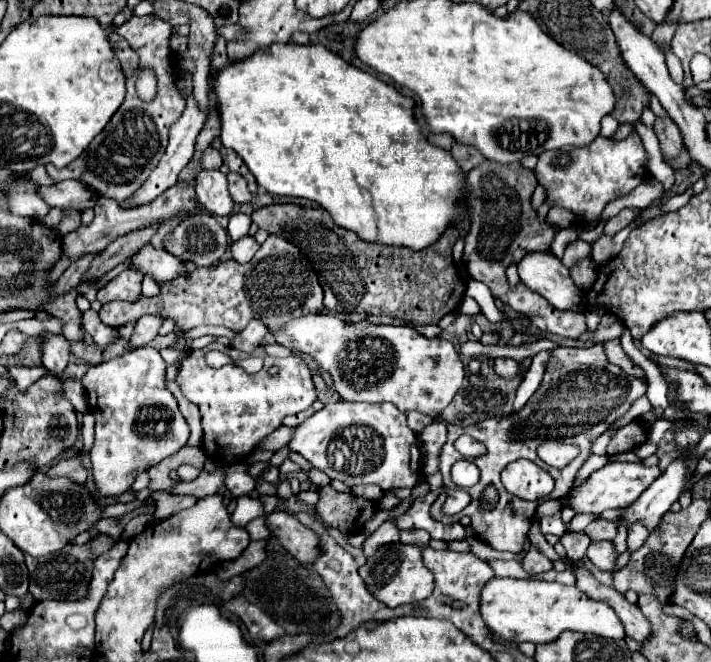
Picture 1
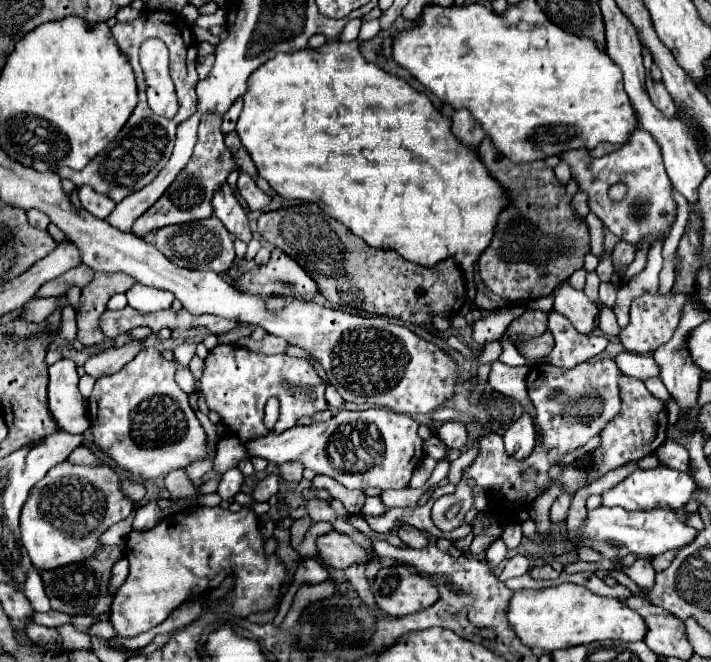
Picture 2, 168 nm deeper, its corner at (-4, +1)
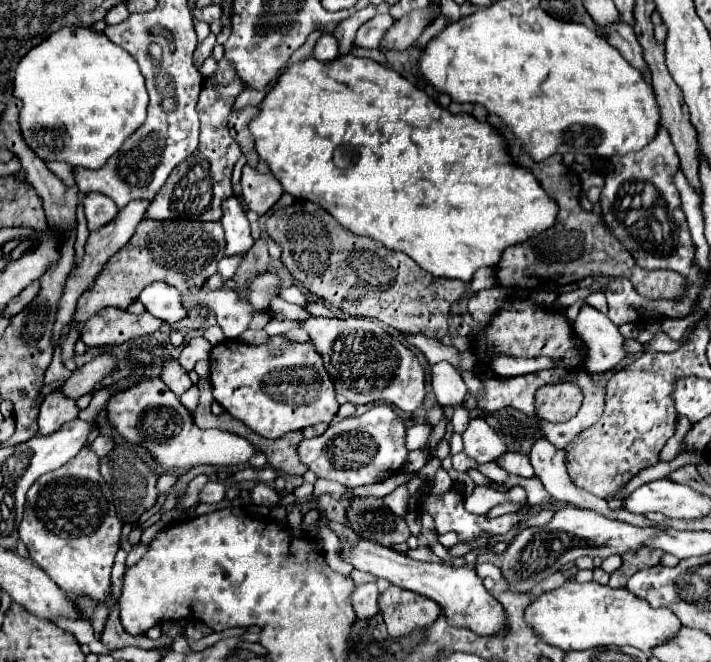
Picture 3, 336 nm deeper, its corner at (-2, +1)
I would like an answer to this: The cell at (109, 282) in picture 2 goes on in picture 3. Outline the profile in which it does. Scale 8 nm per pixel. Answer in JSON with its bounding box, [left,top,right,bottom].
[72,220,226,332]

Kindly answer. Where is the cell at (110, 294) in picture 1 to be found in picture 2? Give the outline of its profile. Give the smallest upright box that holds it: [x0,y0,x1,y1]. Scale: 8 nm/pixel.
[126,284,175,313]

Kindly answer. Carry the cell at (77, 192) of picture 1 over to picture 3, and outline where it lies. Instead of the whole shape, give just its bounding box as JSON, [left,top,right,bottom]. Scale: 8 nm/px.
[82,192,118,230]

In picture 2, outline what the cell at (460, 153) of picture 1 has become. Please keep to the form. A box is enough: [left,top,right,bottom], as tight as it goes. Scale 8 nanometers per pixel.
[452,110,484,148]

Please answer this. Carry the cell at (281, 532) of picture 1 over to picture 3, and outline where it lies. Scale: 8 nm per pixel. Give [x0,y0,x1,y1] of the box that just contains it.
[340,538,502,634]

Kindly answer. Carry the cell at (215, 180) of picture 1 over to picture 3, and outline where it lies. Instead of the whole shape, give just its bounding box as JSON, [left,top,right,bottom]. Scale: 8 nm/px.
[220,196,254,256]

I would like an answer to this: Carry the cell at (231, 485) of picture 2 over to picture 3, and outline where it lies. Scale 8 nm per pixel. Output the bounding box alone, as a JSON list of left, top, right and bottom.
[200,482,226,504]

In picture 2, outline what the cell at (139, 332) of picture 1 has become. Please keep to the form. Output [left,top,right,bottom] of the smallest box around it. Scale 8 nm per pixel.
[84,342,142,378]

